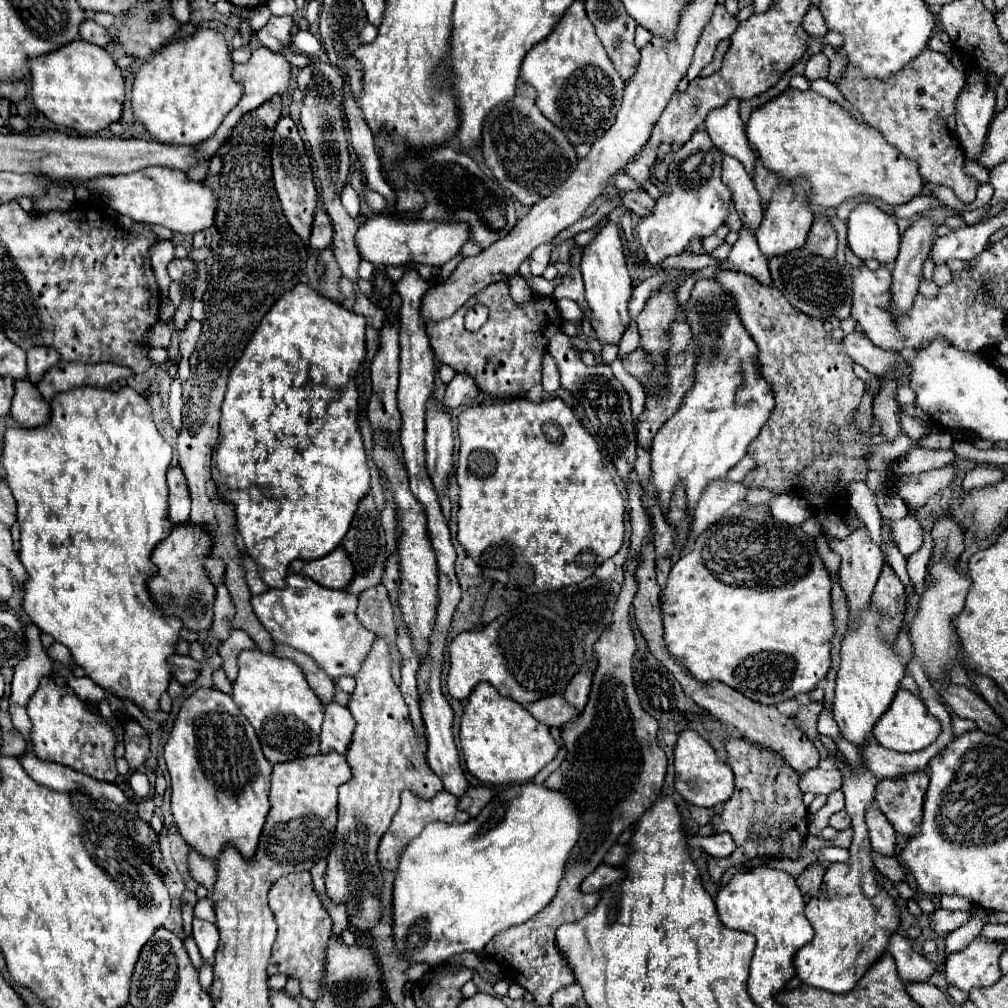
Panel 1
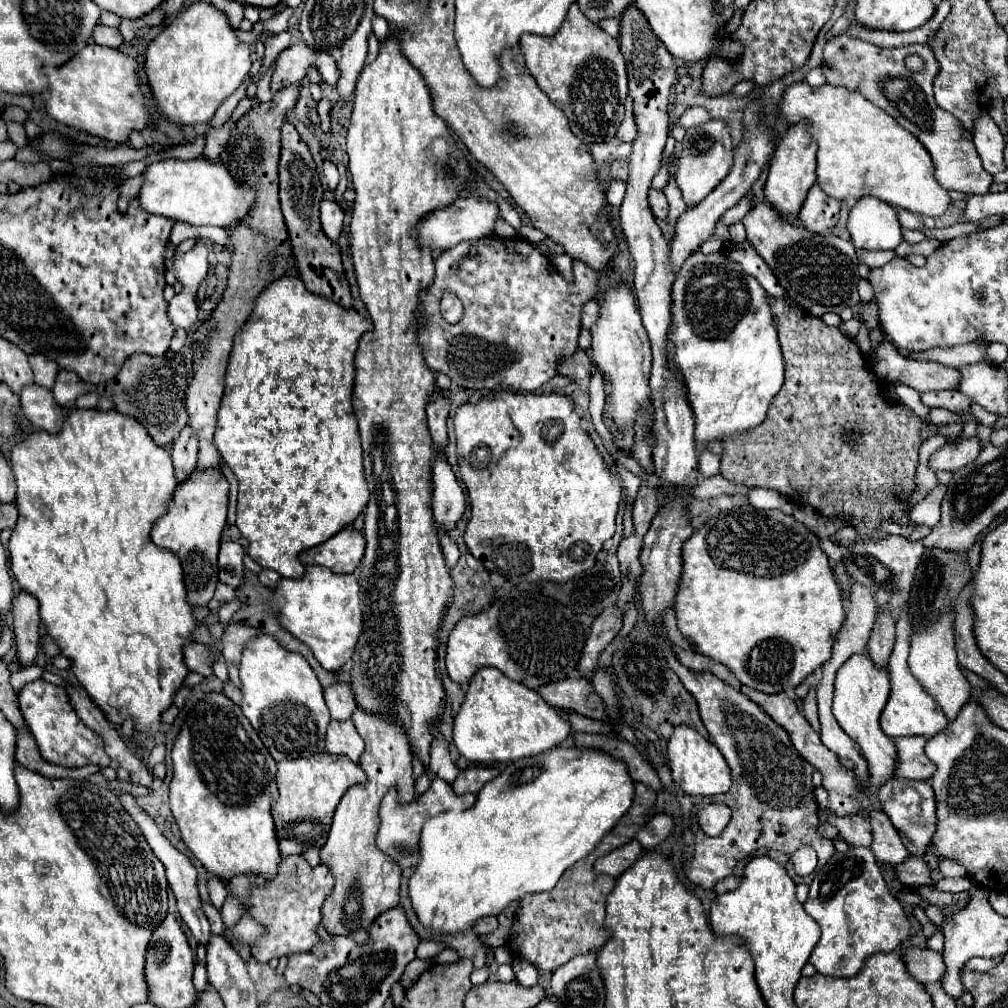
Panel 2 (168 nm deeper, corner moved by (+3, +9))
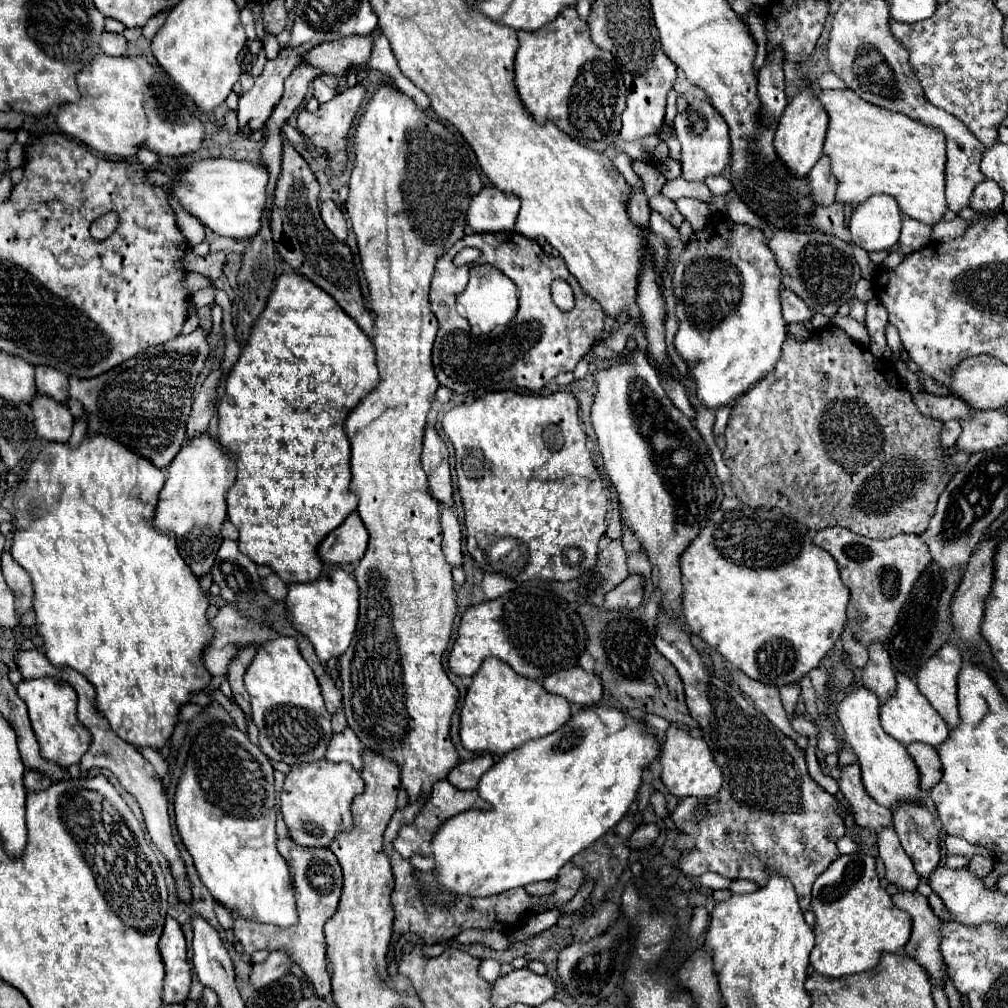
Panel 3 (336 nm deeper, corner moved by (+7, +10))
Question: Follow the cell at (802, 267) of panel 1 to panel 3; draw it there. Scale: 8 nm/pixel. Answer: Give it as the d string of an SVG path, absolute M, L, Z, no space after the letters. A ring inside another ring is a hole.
M776 230L768 244L776 256L778 266L782 268L784 286L796 292L814 312L832 318L838 308L854 296L856 282L860 280L860 268L848 242L822 232L802 234L790 230Z

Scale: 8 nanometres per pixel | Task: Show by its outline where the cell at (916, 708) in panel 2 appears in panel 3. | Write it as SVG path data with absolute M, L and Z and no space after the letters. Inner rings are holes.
M898 674L896 676L898 680L898 688L896 688L896 694L884 702L880 706L880 720L882 720L882 728L886 730L886 734L890 734L892 738L896 738L898 742L902 742L904 746L906 744L912 744L912 742L922 742L922 744L930 744L930 746L940 746L950 730L946 726L946 722L942 720L942 716L930 706L930 702L926 700L926 696L920 694L920 690L916 688L916 684L904 676L904 674Z

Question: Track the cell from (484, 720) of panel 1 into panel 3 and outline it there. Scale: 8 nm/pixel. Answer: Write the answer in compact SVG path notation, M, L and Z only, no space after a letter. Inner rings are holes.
M486 658L472 678L472 686L464 698L460 712L460 740L470 752L486 752L504 756L522 746L526 740L542 738L556 732L570 718L570 702L544 692L536 680L520 678L508 664L496 658Z

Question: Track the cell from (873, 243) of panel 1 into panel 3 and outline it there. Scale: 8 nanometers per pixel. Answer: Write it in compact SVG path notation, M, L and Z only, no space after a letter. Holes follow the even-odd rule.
M888 194L870 196L854 208L848 224L852 242L866 252L892 248L902 230L902 212Z

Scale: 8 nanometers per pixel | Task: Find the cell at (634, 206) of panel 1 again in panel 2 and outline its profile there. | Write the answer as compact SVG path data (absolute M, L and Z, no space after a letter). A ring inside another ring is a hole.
M650 189L648 191L648 203L650 203L650 209L652 209L654 217L666 219L666 215L668 215L668 201L666 201L666 195L662 191Z

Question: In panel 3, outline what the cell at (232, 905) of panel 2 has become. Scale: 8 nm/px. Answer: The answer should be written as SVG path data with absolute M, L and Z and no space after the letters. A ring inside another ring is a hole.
M290 836L278 838L278 852L284 856L284 860L290 866L292 874L292 884L294 884L294 896L296 896L296 906L300 920L296 926L290 928L280 928L280 926L270 926L270 924L260 924L254 920L240 918L236 912L232 912L232 918L236 920L234 924L234 934L238 942L244 946L246 954L254 954L256 950L282 950L292 956L296 964L308 974L308 978L314 984L316 996L324 998L328 996L330 990L330 974L326 970L326 942L324 942L324 924L336 914L338 902L340 902L340 892L342 892L342 868L330 848L308 848L296 844Z

